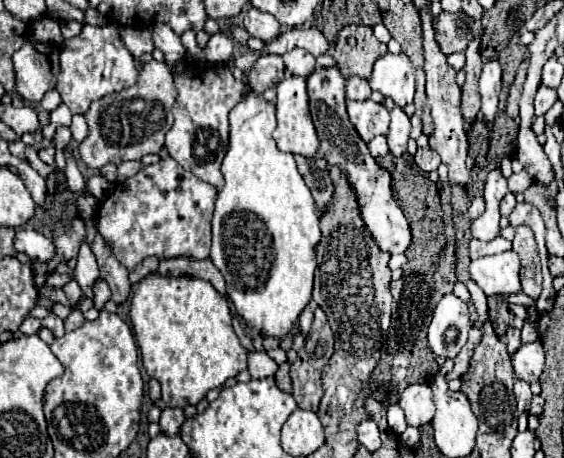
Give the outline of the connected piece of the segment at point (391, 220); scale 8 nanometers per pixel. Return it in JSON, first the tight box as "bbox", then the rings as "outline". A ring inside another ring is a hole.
{"bbox":[308,67,410,255],"outline":[[[318,67],[308,77],[308,97],[310,97],[310,113],[316,127],[316,133],[322,141],[320,155],[330,163],[338,165],[342,173],[348,177],[358,203],[360,203],[360,215],[372,233],[374,241],[382,251],[388,251],[392,255],[404,253],[410,245],[410,227],[402,213],[402,209],[396,205],[390,189],[390,173],[382,169],[370,155],[366,143],[360,139],[360,135],[354,131],[352,123],[346,115],[346,99],[344,99],[344,77],[340,75],[338,67]]]}

